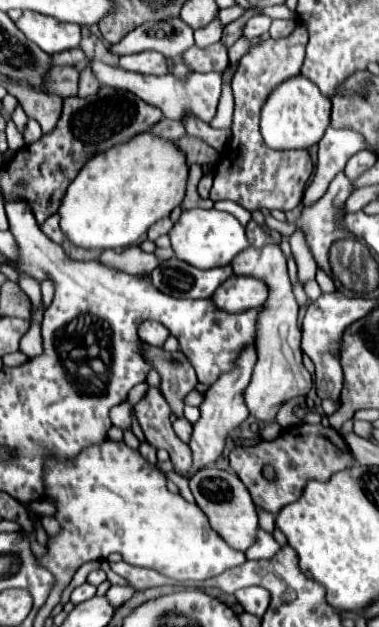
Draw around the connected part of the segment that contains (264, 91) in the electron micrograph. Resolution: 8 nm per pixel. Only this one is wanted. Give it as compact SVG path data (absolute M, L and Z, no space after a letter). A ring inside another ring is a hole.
M296 22L296 28L290 36L280 40L262 40L252 46L244 58L238 62L238 70L232 80L234 90L234 118L232 118L232 138L228 150L222 152L222 160L216 166L214 186L210 198L232 200L242 208L254 210L294 210L302 202L302 194L312 176L312 160L306 150L272 150L264 144L260 134L260 110L264 100L270 96L270 88L280 86L284 80L292 78L294 72L300 74L304 62L304 48L308 42L308 30L302 22Z

